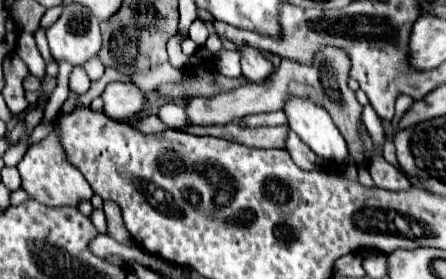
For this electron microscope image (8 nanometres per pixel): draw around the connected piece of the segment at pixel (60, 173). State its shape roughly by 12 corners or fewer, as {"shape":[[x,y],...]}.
{"shape":[[55,131],[17,169],[23,191],[47,207],[93,197],[67,163]]}

